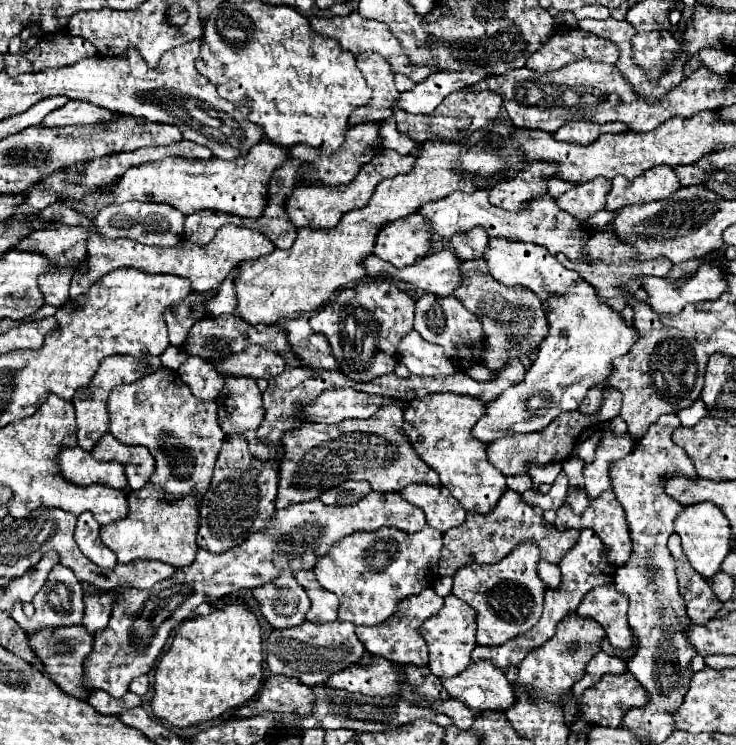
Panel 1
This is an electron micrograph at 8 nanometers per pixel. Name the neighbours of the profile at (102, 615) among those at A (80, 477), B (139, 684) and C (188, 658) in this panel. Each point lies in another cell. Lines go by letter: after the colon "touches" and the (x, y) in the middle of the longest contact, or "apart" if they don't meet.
A: apart
B: apart
C: apart

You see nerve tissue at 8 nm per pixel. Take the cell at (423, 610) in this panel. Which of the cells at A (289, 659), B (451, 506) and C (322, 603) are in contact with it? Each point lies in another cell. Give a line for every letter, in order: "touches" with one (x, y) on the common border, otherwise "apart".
A: touches (360, 640)
B: apart
C: apart

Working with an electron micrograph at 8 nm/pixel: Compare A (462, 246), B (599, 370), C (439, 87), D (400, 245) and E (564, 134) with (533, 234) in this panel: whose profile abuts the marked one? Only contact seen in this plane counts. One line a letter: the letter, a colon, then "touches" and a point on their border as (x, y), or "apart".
A: touches (471, 229)
B: touches (525, 242)
C: apart
D: touches (429, 223)
E: apart

